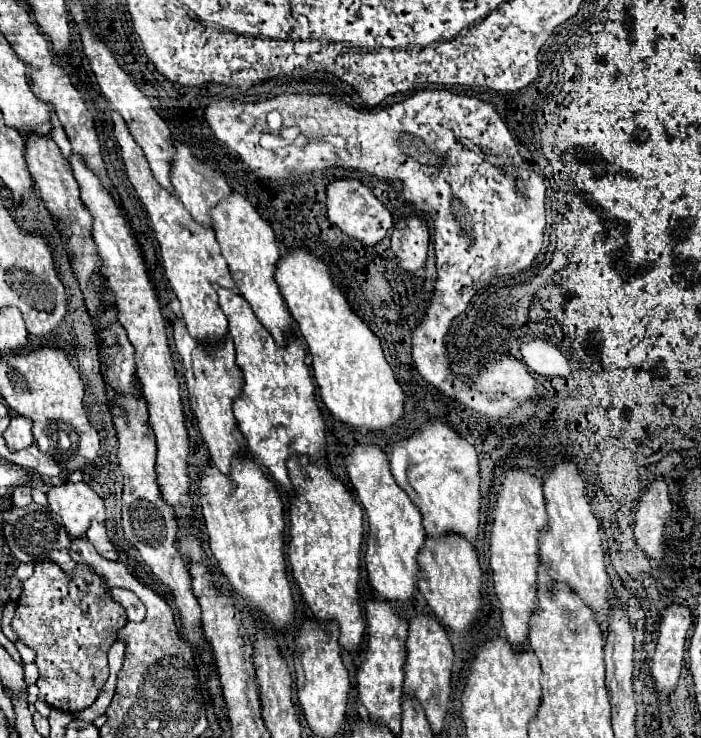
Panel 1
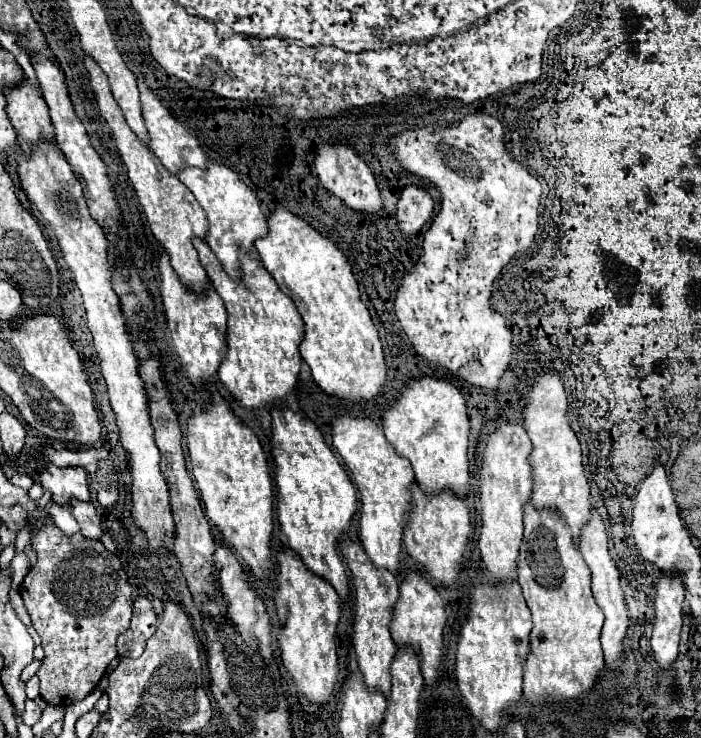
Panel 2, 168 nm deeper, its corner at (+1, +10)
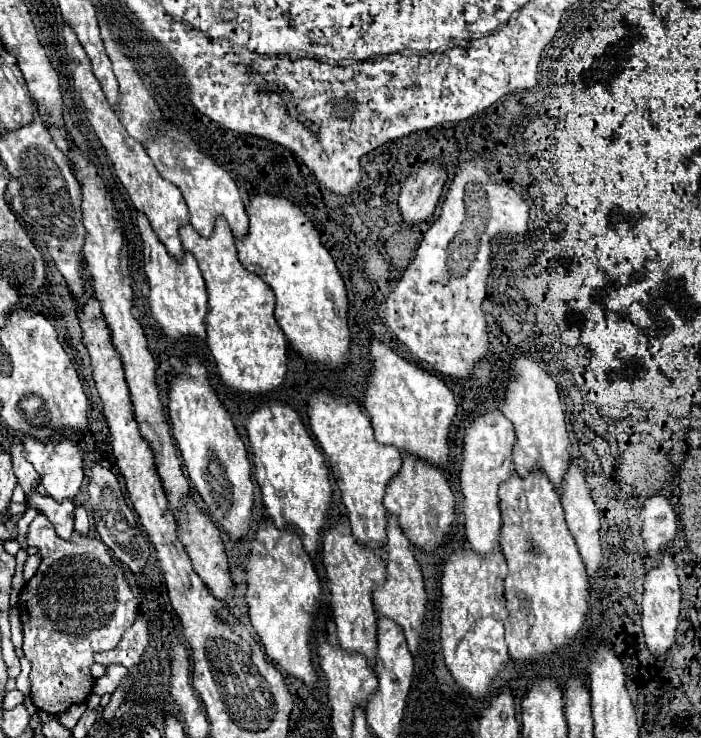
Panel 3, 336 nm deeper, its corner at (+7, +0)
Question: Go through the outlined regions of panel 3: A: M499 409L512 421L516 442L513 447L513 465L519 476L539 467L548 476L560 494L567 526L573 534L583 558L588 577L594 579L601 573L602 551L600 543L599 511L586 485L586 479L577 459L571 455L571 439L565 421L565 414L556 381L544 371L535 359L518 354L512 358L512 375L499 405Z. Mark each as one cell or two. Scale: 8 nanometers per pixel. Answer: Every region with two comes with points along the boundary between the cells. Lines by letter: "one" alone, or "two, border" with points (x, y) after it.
A: two, border (571, 456), (567, 470), (561, 479), (560, 493)

